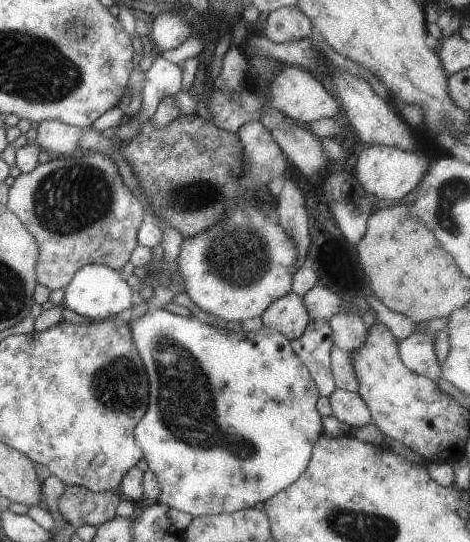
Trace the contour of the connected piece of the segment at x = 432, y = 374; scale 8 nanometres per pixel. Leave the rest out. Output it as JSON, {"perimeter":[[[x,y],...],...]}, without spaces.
{"perimeter":[[[431,320],[417,323],[417,325],[419,325],[419,331],[413,331],[409,337],[401,341],[401,357],[413,373],[427,377],[434,382],[439,381],[441,367],[437,353],[435,353],[433,337],[443,323],[439,320]]]}

